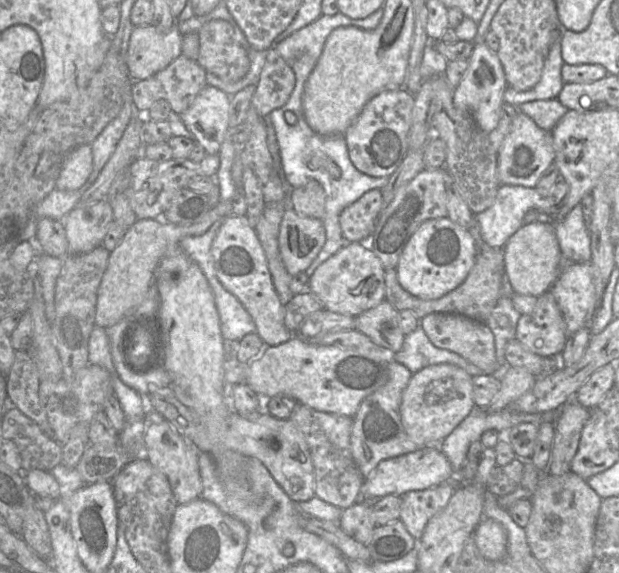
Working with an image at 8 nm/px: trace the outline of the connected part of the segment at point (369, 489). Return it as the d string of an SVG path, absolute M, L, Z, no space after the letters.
M434 447L384 459L366 478L359 499L366 497L368 500L375 501L374 499L390 494L403 495L413 490L432 488L450 480L453 470L450 461L442 450Z

